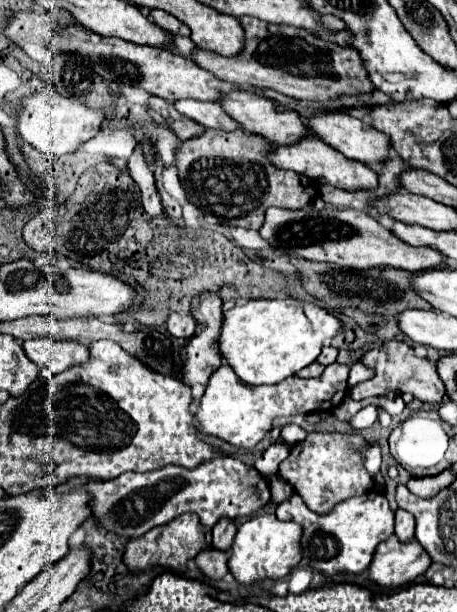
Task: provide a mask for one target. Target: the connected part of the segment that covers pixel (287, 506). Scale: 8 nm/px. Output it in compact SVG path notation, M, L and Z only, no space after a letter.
M377 490L349 498L327 514L311 512L301 496L293 494L291 500L277 506L277 516L279 520L297 522L303 528L301 550L305 566L327 578L335 574L361 574L369 566L377 544L393 534L393 512L387 498Z

